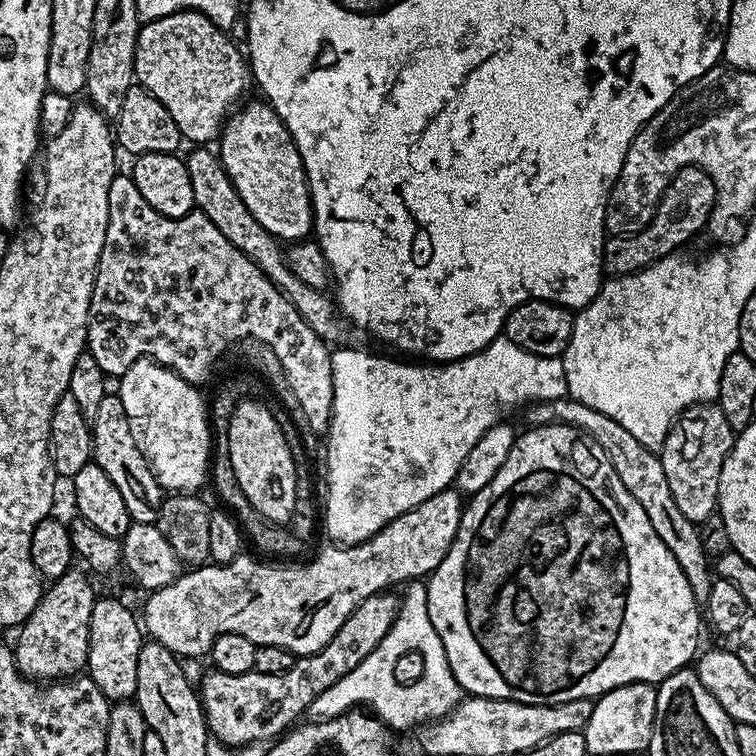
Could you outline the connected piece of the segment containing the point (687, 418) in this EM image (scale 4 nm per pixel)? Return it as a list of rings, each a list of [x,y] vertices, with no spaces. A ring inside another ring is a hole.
[[[696,404],[676,417],[658,451],[662,470],[666,470],[666,483],[674,493],[678,510],[682,510],[682,514],[697,526],[717,511],[720,502],[718,482],[733,439],[732,427],[730,422],[726,422],[726,414],[722,414],[719,404]]]

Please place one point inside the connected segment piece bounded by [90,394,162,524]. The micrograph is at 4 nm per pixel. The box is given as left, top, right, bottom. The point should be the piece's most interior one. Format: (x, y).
(115, 447)

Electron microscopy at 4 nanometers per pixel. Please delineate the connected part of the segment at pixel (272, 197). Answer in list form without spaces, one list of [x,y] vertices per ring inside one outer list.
[[[260,98],[246,104],[224,121],[218,137],[218,155],[222,166],[234,182],[238,198],[246,202],[246,210],[258,218],[270,235],[280,242],[305,239],[313,231],[312,196],[308,193],[308,179],[296,144],[284,125],[284,119],[271,104]]]

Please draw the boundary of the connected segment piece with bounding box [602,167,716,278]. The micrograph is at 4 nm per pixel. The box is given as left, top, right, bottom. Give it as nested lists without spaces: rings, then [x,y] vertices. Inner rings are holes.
[[[698,167],[678,170],[678,174],[674,174],[665,186],[647,228],[641,228],[635,234],[612,234],[605,239],[603,271],[612,278],[628,276],[632,272],[641,272],[664,256],[679,253],[683,249],[680,247],[695,232],[703,233],[707,229],[715,205],[716,187],[710,174]]]

